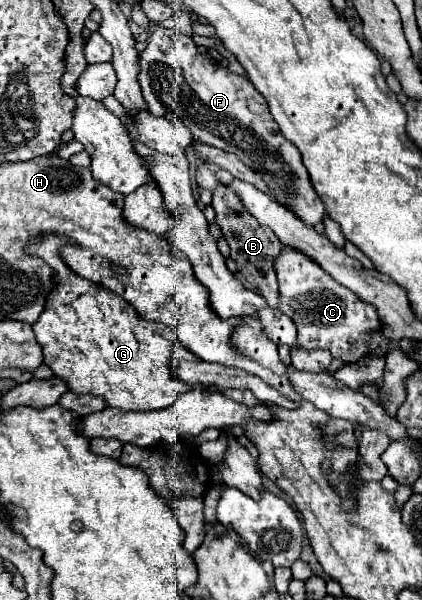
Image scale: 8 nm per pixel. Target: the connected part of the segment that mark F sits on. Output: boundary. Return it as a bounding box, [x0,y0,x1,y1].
[140,26,326,228]

